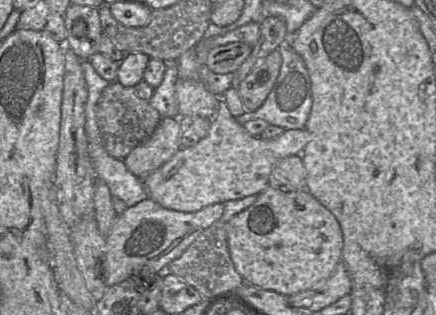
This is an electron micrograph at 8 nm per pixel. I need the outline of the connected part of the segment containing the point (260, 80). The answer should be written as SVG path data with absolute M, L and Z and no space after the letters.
M276 49L239 83L237 90L246 112L256 111L265 102L278 78L281 64L281 53Z

